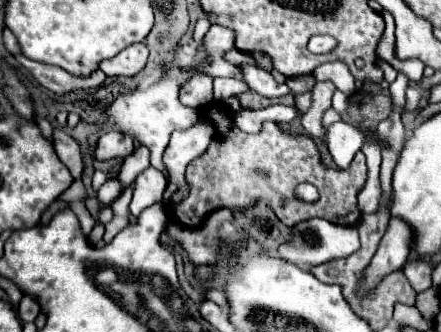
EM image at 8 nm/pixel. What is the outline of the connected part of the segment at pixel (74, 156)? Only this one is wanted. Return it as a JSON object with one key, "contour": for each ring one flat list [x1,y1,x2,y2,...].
{"contour":[[54,129,54,149,60,161,70,169,74,179,80,179,82,175,82,155,78,149,78,143,68,137,62,129]]}

